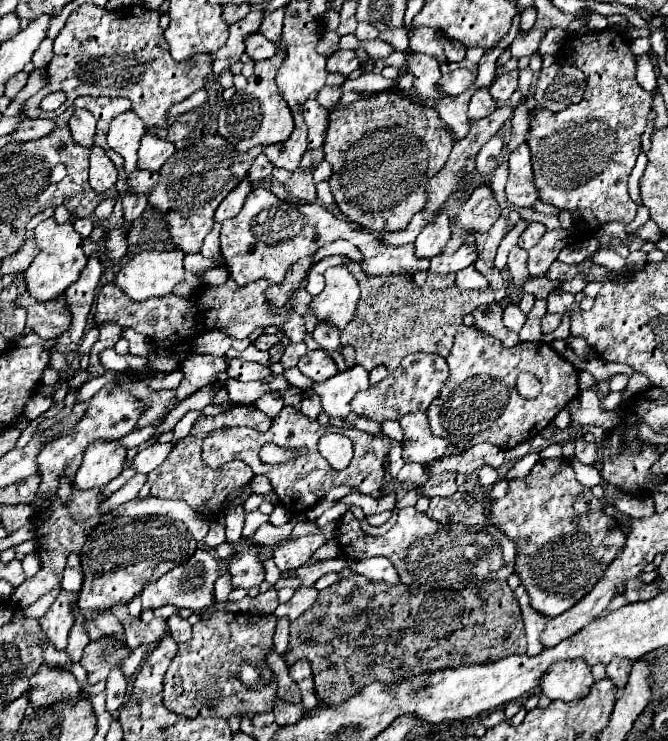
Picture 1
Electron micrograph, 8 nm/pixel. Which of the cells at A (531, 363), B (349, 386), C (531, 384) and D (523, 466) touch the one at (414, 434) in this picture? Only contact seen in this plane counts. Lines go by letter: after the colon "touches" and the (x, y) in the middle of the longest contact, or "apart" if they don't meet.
A: touches (439, 436)
B: apart
C: apart
D: apart

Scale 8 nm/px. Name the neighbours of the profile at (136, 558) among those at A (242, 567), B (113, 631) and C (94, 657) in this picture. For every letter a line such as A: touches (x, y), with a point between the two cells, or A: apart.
A: apart
B: touches (87, 631)
C: touches (83, 650)

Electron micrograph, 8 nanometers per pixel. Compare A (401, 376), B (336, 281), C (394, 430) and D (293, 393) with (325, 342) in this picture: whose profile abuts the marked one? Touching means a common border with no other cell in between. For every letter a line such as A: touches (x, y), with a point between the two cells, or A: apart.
A: apart
B: touches (329, 326)
C: apart
D: apart

